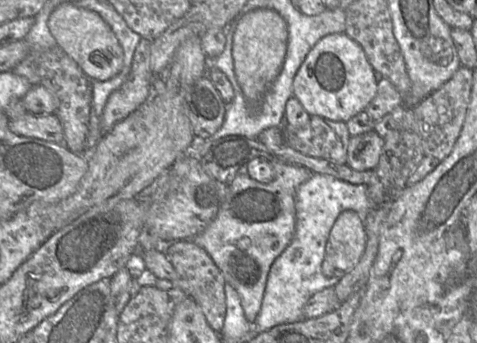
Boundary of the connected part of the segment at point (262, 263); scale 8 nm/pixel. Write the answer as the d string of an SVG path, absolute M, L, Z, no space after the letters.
M279 157L269 161L274 171L274 179L269 183L253 180L248 175L236 174L228 184L228 192L217 215L207 228L191 240L203 248L221 271L224 280L238 293L244 316L253 323L260 311L267 277L274 260L291 242L296 223L295 197L298 187L313 173L307 168L286 164Z

